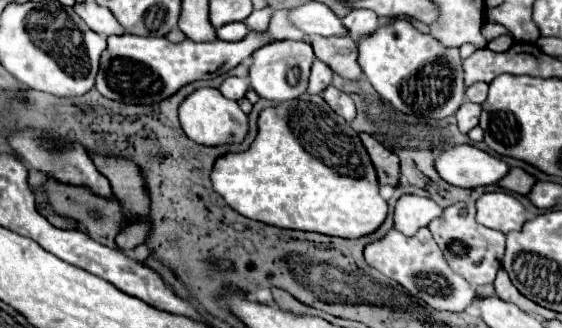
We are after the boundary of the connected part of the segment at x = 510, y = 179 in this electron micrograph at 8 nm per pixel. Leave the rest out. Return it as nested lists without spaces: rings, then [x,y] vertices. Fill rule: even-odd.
[[[512,168],[500,182],[498,182],[498,186],[502,186],[502,188],[506,188],[506,190],[512,190],[512,192],[516,192],[516,194],[528,194],[532,188],[532,184],[534,184],[536,180],[528,174],[528,172],[524,172],[524,170],[520,170],[520,168]]]

